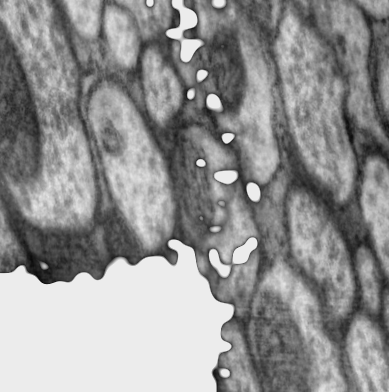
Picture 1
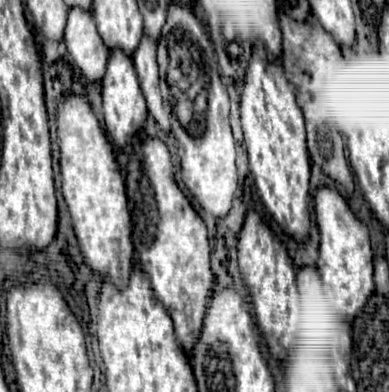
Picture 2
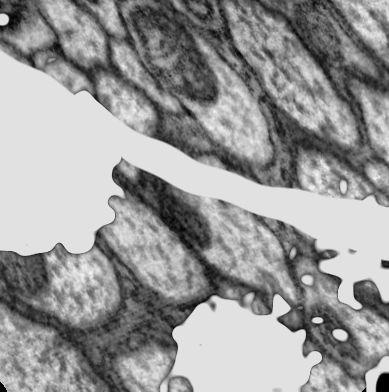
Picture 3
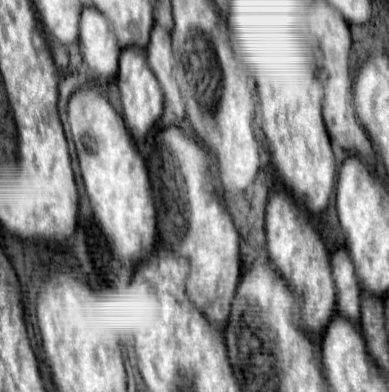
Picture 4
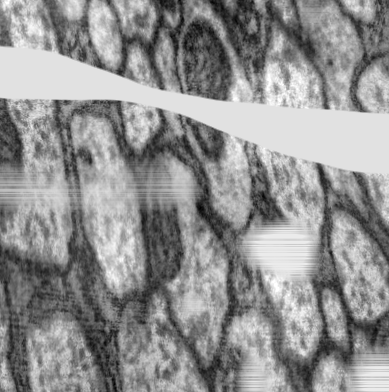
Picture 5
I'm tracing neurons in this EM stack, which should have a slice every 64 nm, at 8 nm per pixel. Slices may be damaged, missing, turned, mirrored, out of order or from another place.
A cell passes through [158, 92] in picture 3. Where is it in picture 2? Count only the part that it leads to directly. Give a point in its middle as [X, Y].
[146, 67]

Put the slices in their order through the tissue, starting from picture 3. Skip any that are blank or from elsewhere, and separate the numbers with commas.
3, 2, 5, 4, 1

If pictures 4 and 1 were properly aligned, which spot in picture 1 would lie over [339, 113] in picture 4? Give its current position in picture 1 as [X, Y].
[359, 111]

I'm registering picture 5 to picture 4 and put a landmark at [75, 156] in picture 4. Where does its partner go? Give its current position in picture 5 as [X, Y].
[74, 168]

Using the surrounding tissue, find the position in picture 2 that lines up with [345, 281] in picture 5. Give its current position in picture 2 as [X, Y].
[328, 261]

